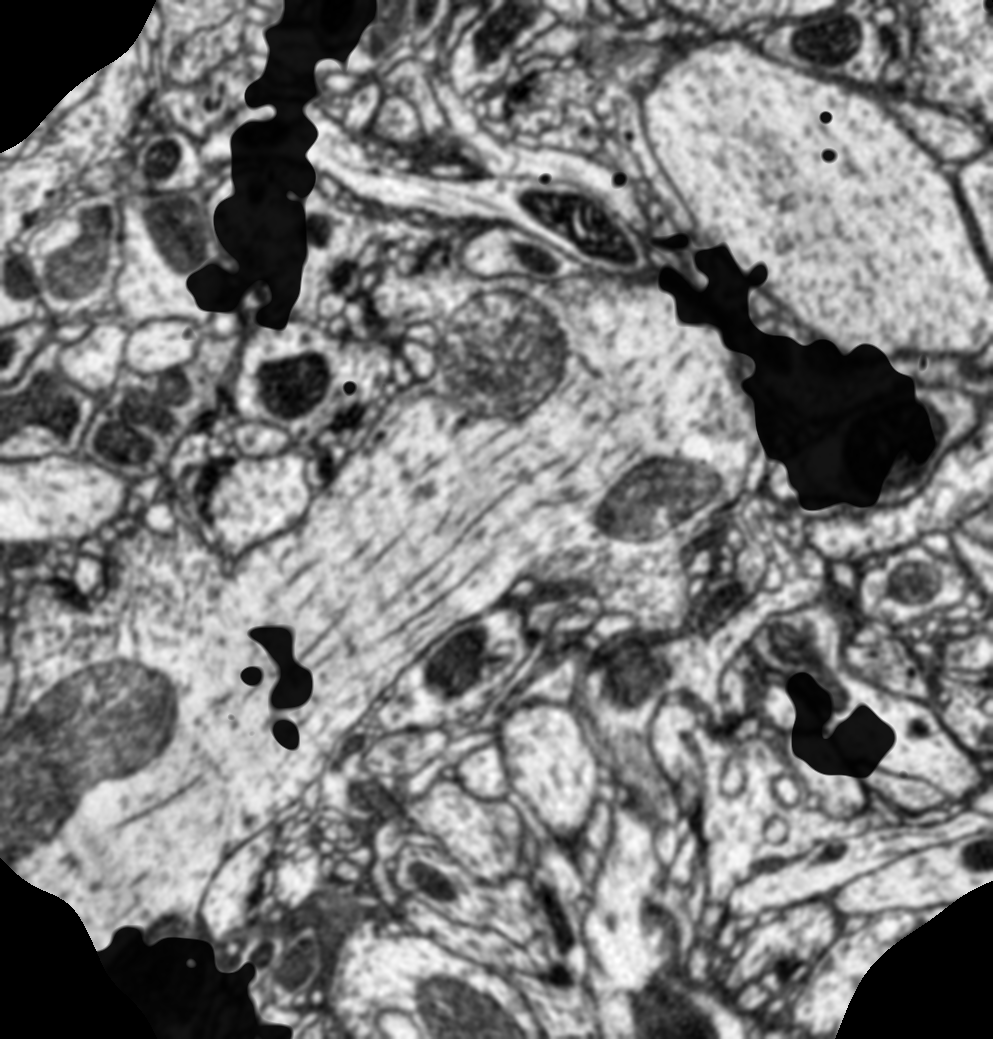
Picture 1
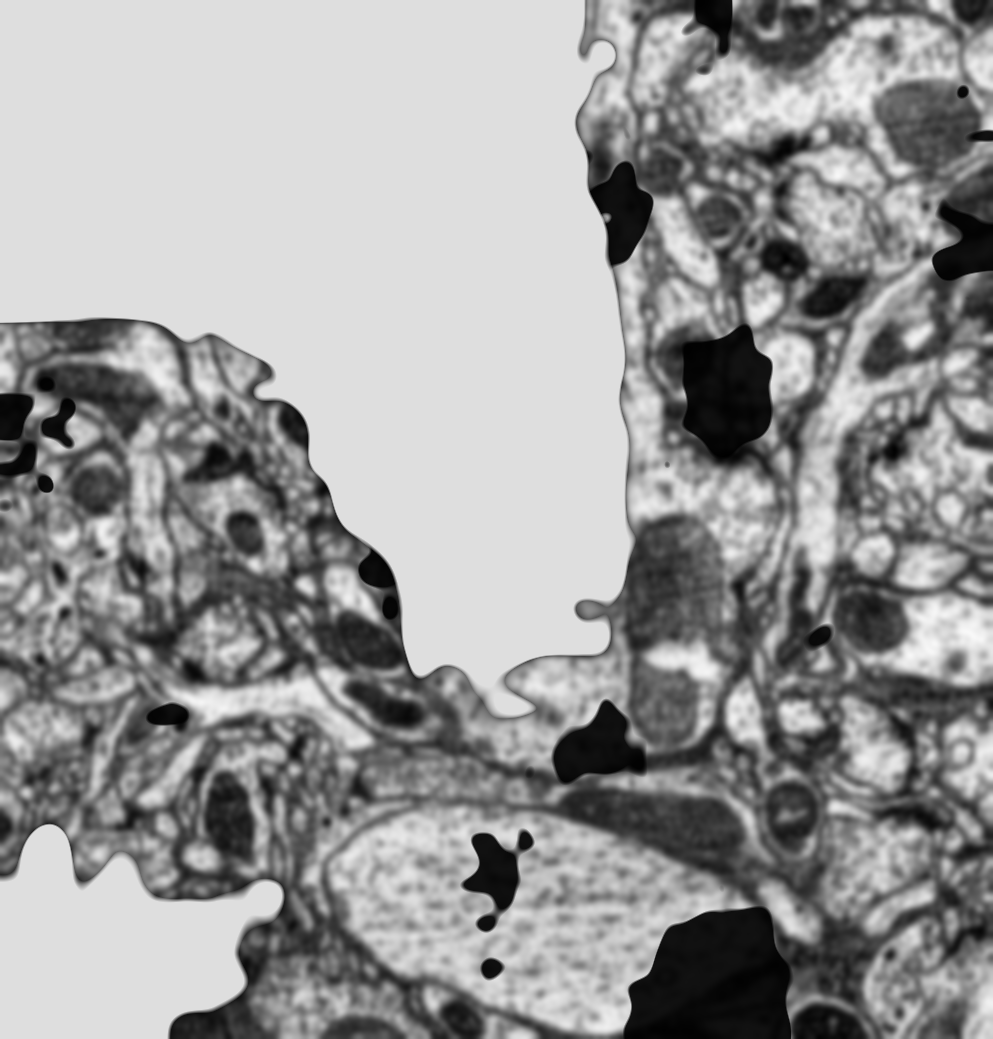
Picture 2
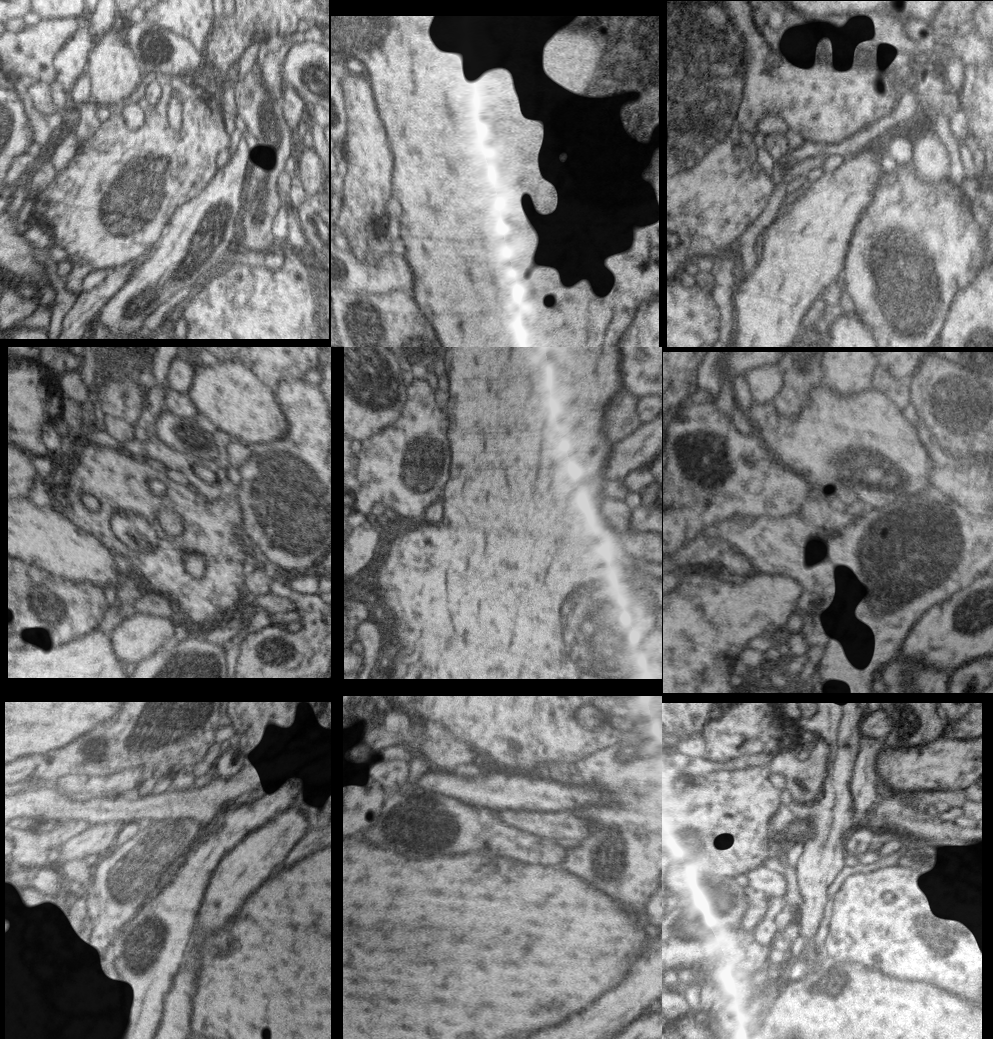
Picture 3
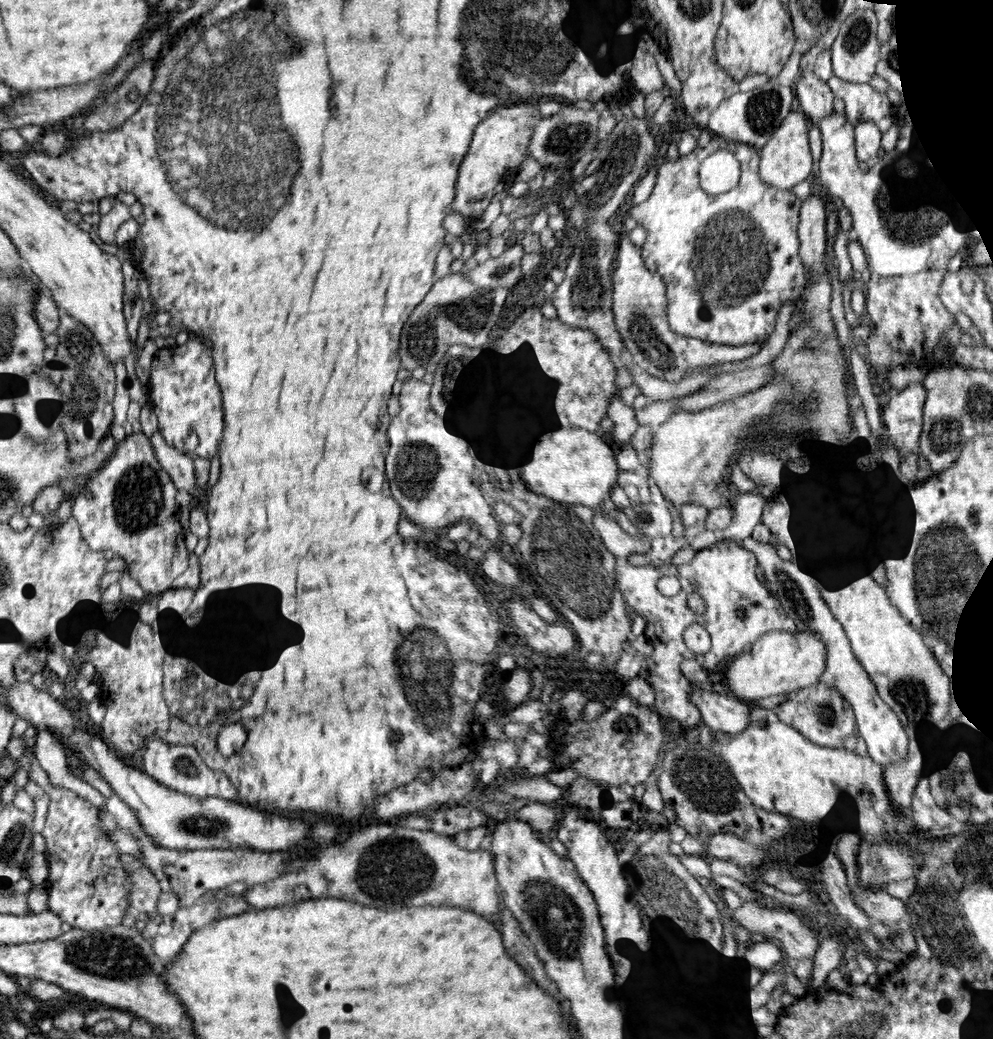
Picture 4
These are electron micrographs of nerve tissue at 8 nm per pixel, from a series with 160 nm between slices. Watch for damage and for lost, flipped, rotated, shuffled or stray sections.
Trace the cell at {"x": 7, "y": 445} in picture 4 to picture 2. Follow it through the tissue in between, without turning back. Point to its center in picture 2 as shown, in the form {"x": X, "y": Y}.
{"x": 127, "y": 389}

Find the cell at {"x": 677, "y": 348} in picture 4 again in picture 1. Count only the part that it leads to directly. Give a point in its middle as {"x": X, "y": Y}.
{"x": 445, "y": 932}

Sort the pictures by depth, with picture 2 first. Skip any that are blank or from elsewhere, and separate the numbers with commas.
2, 1, 4, 3

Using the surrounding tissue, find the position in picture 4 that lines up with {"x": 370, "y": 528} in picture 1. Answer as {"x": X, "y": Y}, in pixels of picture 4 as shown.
{"x": 262, "y": 478}

